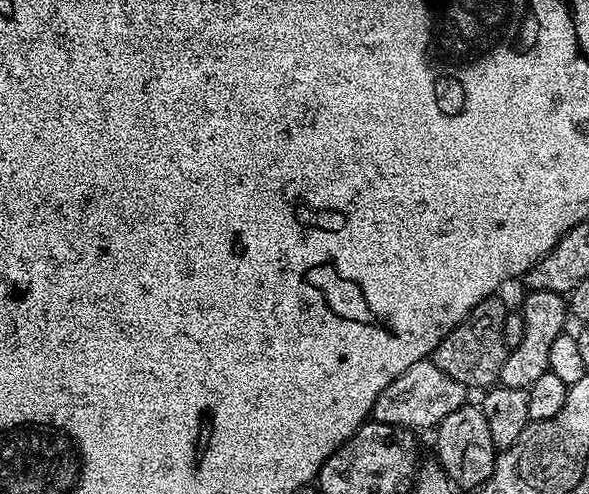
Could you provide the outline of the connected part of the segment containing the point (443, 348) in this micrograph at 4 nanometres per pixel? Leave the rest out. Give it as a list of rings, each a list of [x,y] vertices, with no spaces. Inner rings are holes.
[[[494,296],[481,301],[470,316],[438,343],[431,355],[431,361],[439,370],[473,390],[485,390],[498,381],[509,351],[504,338],[504,320],[508,309],[499,299]]]

